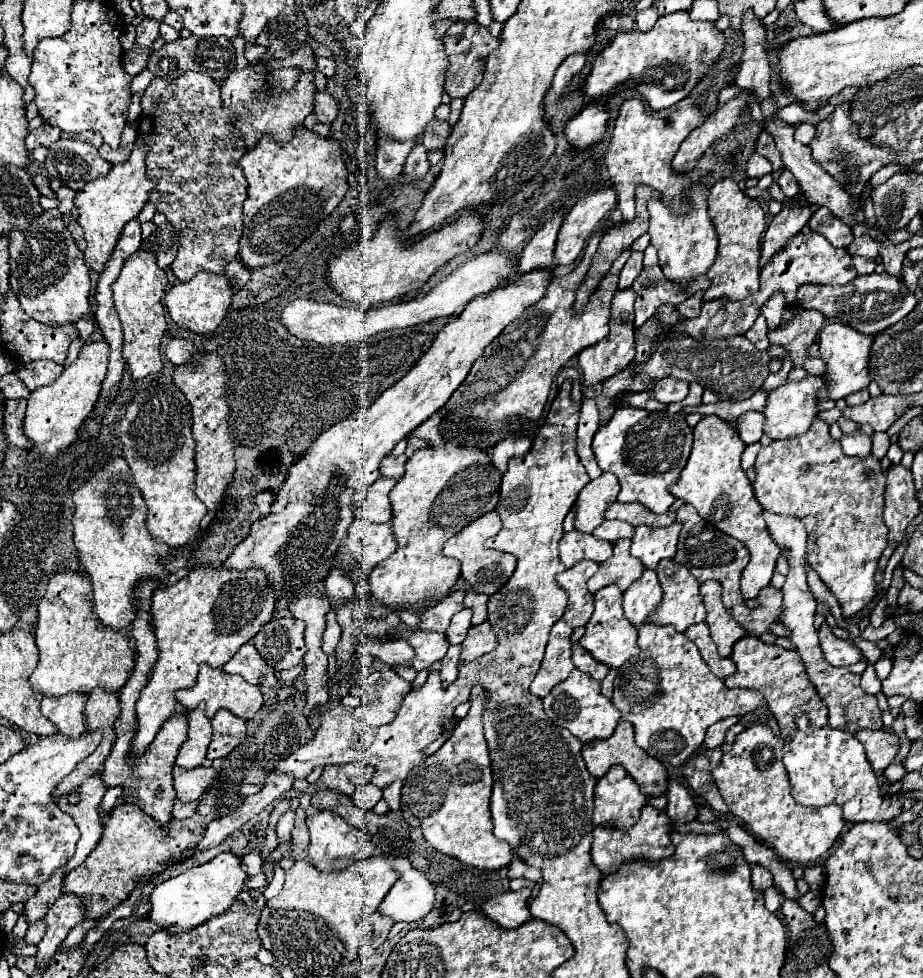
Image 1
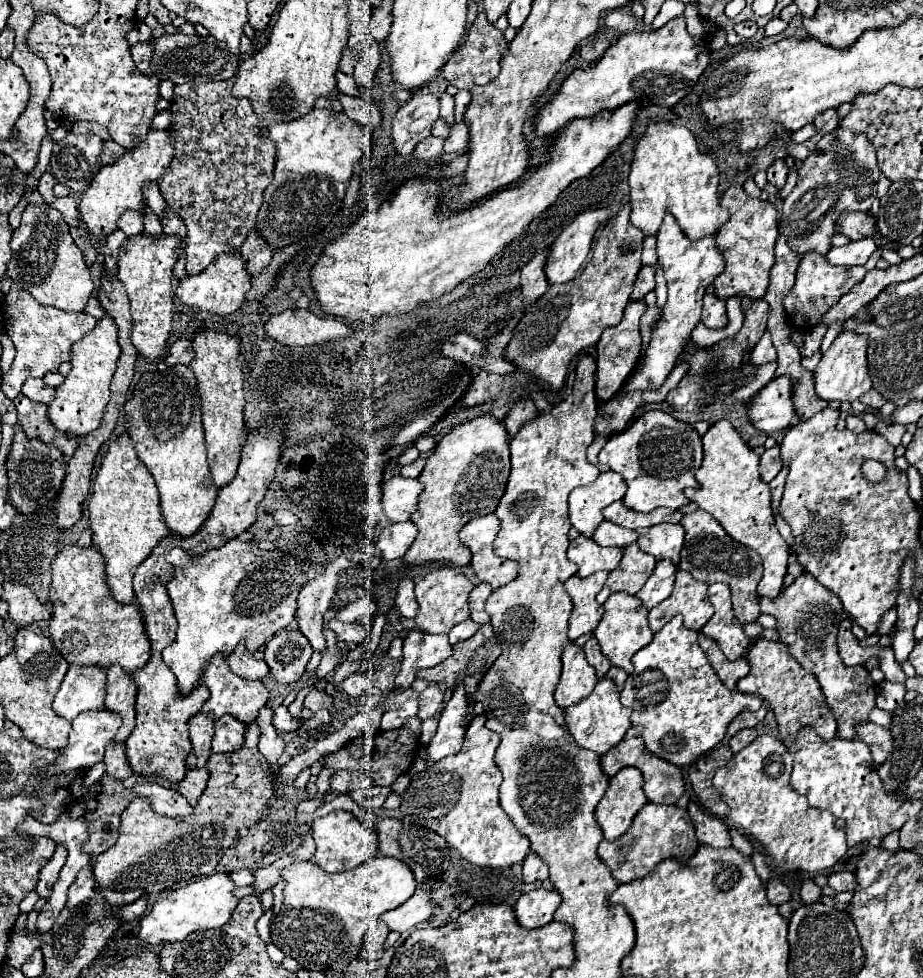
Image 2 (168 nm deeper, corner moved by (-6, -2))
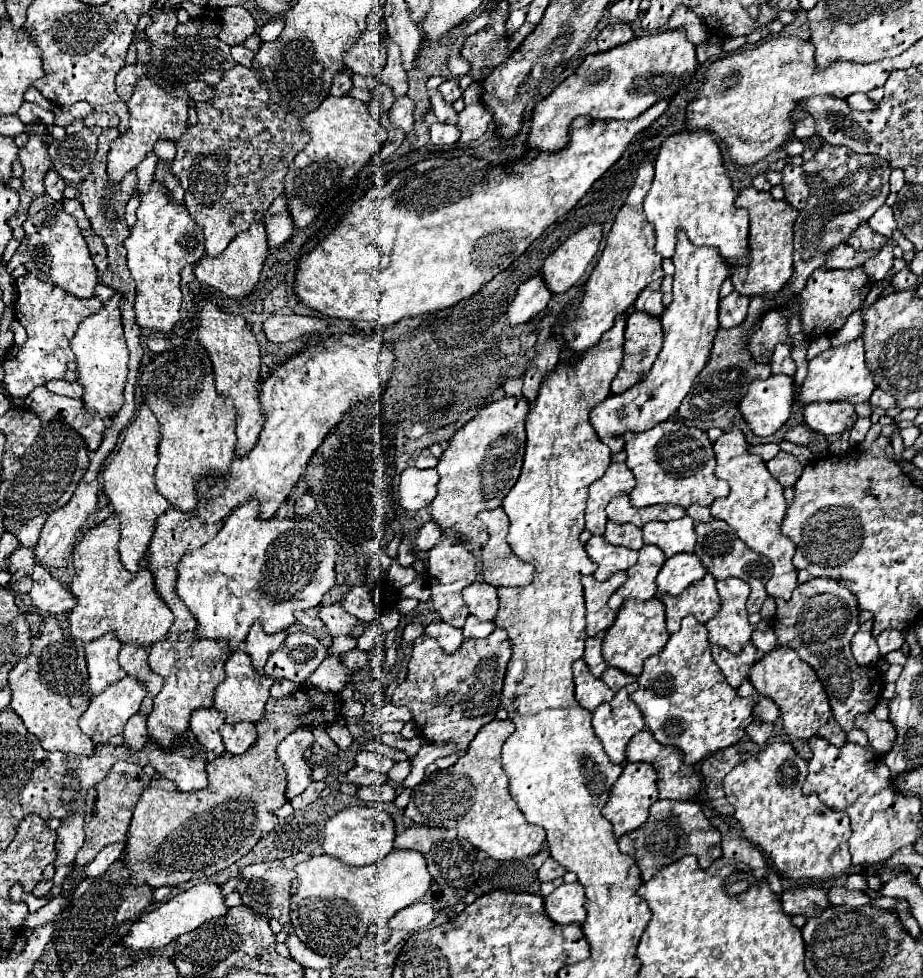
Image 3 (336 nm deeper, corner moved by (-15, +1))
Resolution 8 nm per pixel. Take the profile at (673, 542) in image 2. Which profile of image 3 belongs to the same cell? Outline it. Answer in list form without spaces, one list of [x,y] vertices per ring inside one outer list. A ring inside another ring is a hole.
[[[685,516],[671,522],[647,522],[643,526],[643,540],[645,544],[659,546],[667,558],[681,552],[693,552],[697,542],[693,518]]]

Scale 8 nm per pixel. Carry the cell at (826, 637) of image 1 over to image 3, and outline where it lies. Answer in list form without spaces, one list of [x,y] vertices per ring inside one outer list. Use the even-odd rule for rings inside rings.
[[[869,620],[863,626],[859,626],[857,634],[851,640],[851,652],[853,652],[859,666],[873,666],[875,660],[879,658],[877,640],[873,638],[871,628],[873,628],[873,622]]]

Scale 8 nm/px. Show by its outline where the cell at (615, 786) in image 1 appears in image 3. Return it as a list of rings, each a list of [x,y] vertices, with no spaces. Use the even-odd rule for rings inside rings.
[[[627,762],[621,776],[617,778],[617,782],[613,784],[611,796],[605,804],[605,808],[601,810],[601,814],[613,824],[613,832],[615,838],[625,836],[627,832],[637,830],[649,816],[649,806],[659,798],[659,790],[657,790],[657,770],[647,764],[647,762]]]

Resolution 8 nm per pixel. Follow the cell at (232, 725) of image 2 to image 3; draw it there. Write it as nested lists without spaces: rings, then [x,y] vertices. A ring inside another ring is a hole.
[[[225,722],[221,726],[221,736],[229,754],[243,754],[255,742],[257,732],[255,732],[255,724],[251,722],[239,722],[239,724]]]

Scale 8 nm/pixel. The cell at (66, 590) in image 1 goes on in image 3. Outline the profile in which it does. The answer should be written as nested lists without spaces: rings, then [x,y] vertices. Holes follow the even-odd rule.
[[[111,514],[101,524],[89,528],[73,546],[75,576],[69,584],[69,590],[77,598],[77,606],[69,614],[69,632],[73,638],[83,642],[91,642],[107,632],[115,632],[123,644],[135,642],[149,646],[165,638],[173,624],[173,612],[155,590],[155,578],[147,568],[147,558],[141,562],[141,568],[135,574],[127,572],[119,560],[117,540],[119,518],[117,514]]]

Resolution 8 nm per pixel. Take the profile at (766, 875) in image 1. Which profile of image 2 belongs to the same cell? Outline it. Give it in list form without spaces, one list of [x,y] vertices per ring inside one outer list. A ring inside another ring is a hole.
[[[770,879],[766,883],[766,895],[772,905],[780,905],[790,899],[790,889],[780,879]]]

